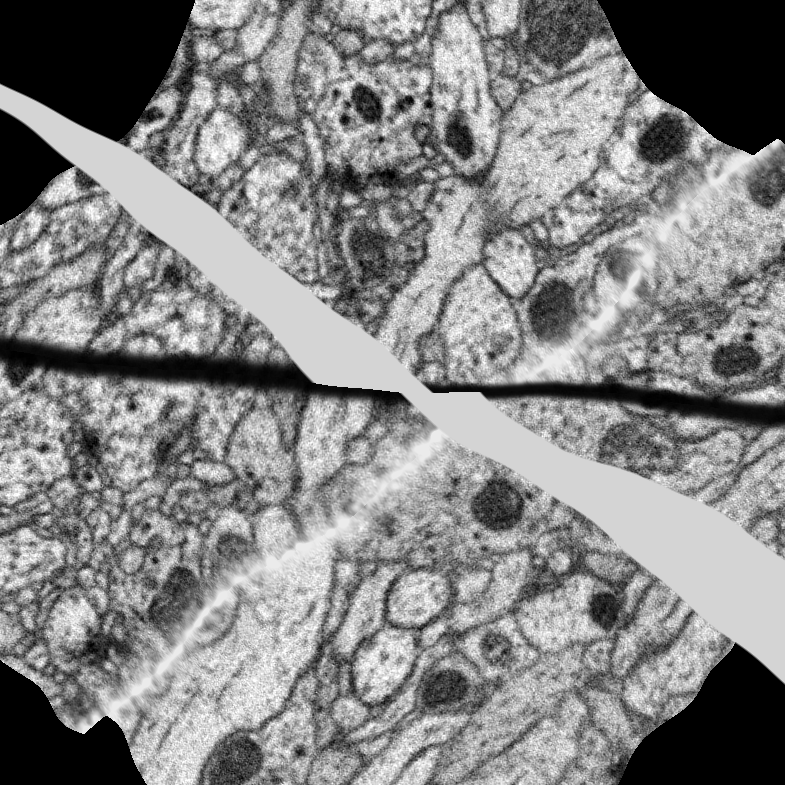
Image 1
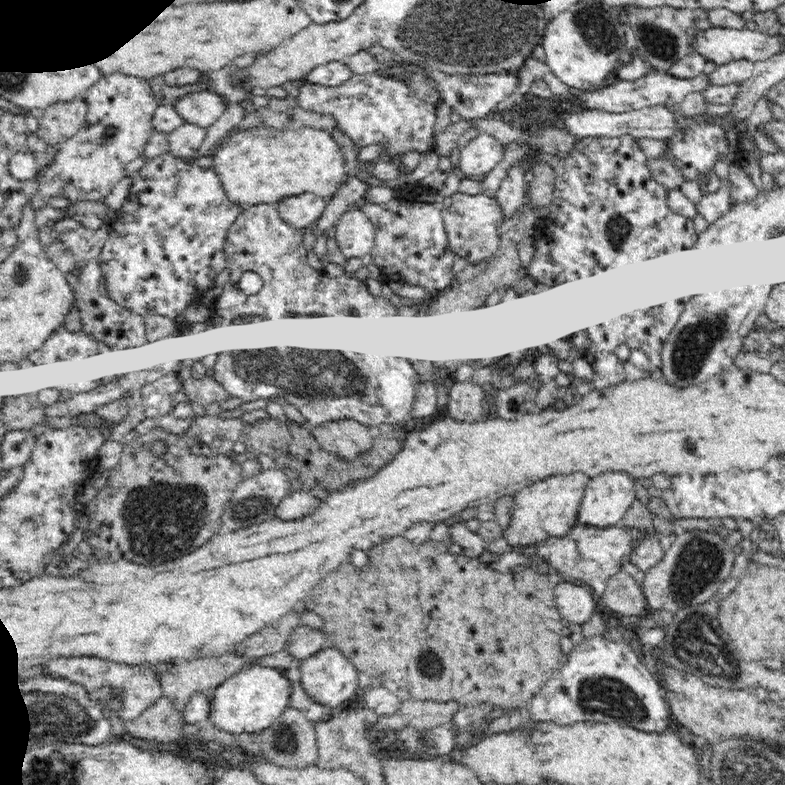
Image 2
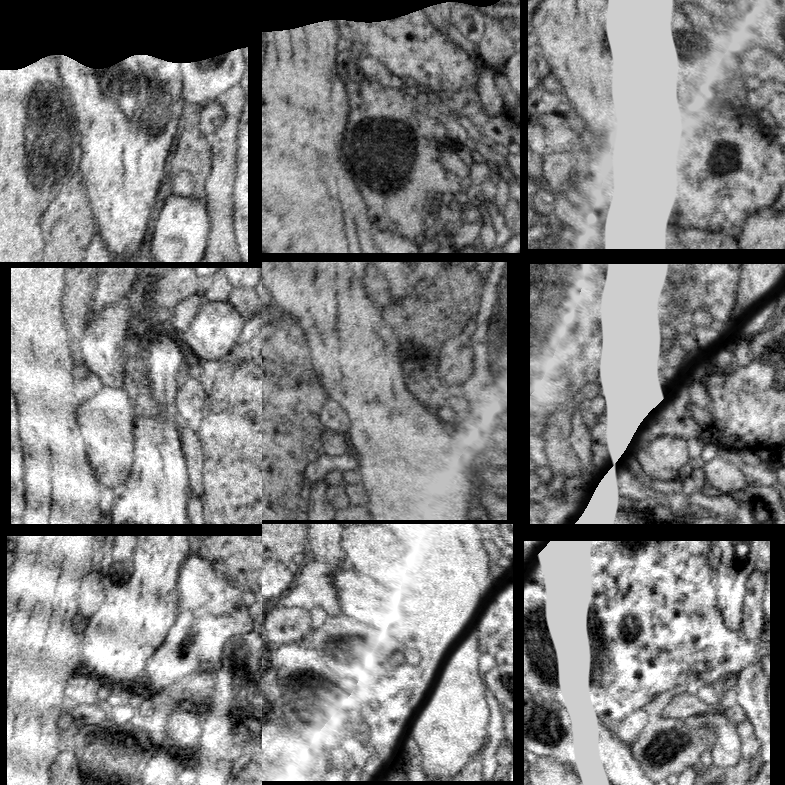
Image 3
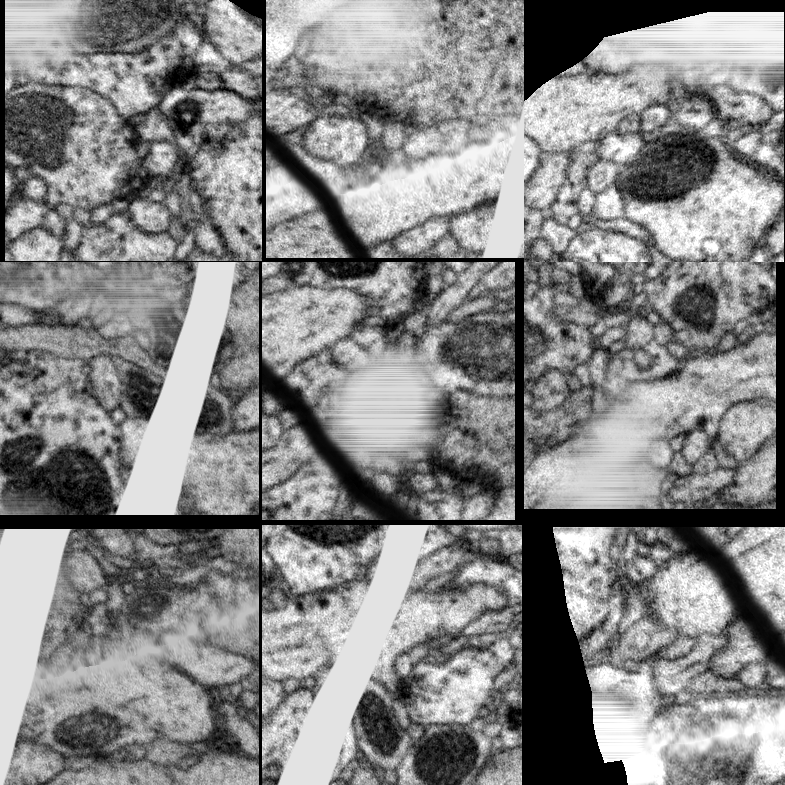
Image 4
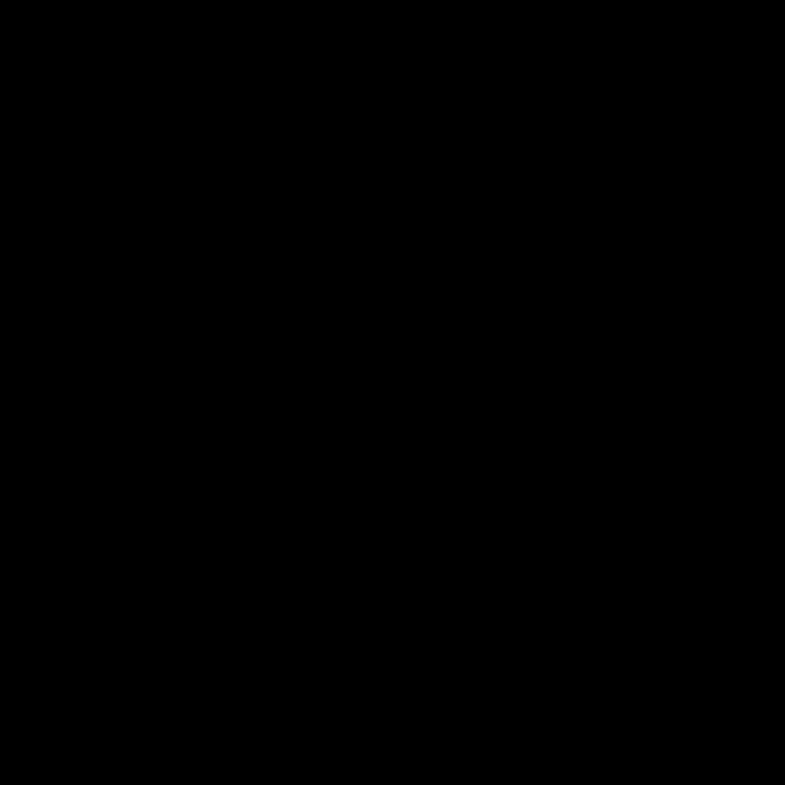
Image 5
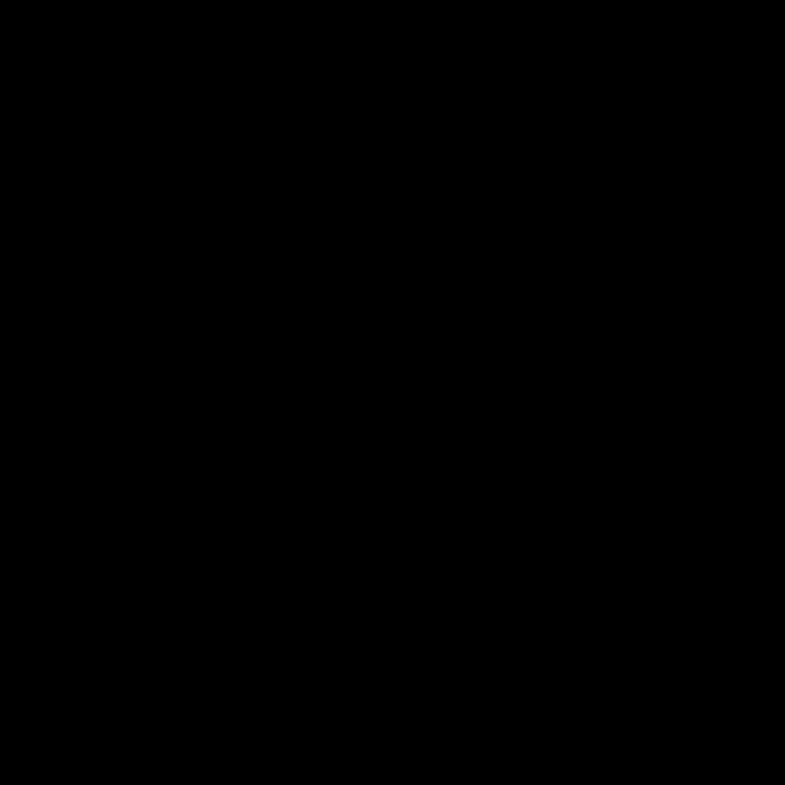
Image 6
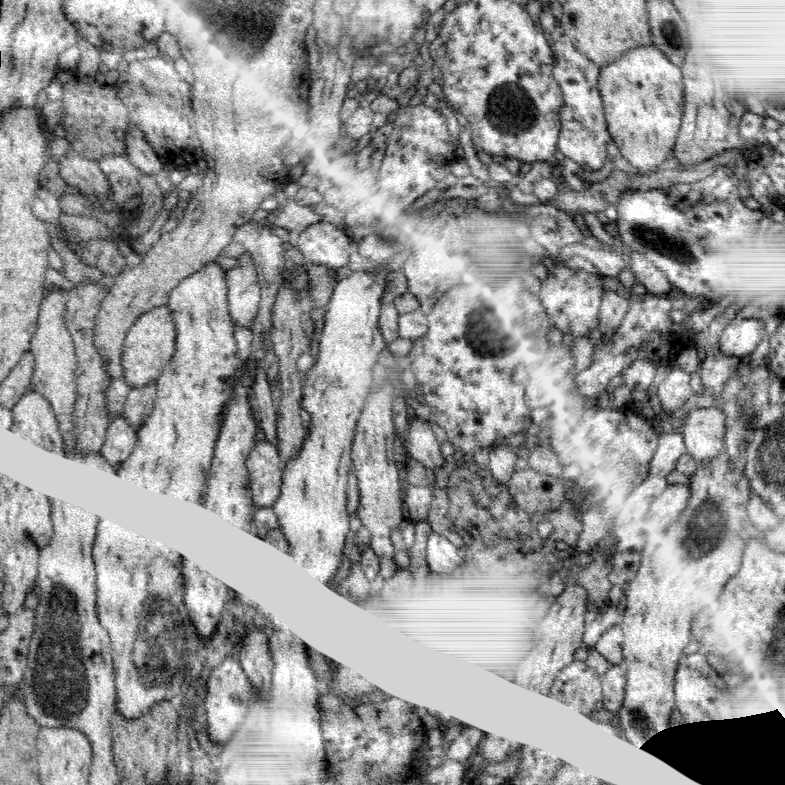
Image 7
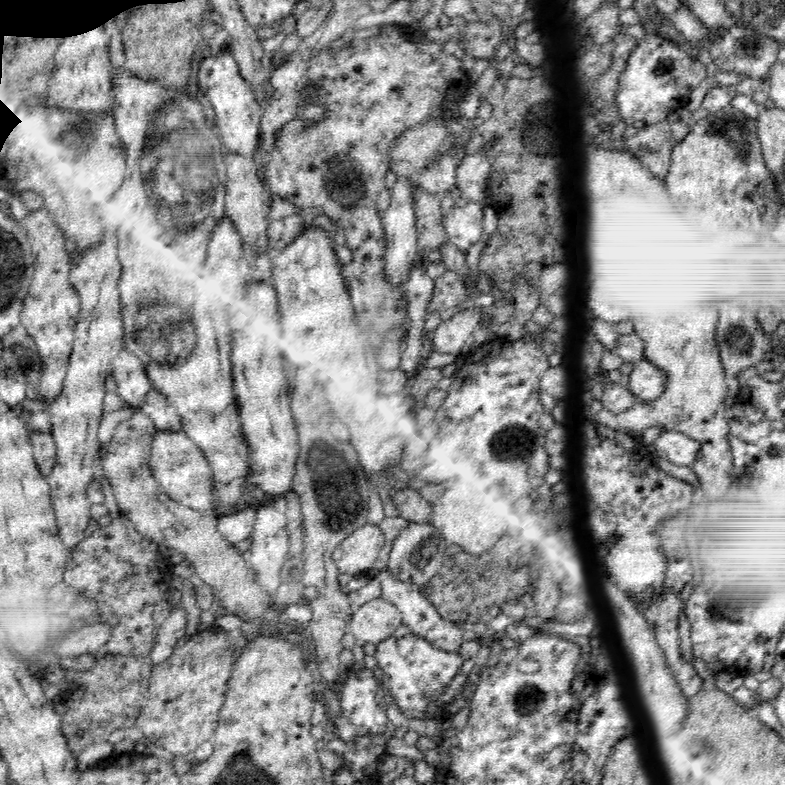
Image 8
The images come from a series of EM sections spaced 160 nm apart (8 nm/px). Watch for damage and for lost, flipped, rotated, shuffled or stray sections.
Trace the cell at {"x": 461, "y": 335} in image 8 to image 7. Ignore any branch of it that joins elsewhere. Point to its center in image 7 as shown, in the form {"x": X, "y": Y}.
{"x": 423, "y": 445}

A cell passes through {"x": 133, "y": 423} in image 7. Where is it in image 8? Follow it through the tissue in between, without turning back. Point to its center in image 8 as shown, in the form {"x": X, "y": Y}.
{"x": 156, "y": 406}

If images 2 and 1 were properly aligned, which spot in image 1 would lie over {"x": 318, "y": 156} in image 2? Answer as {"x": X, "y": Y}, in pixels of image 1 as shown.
{"x": 55, "y": 328}

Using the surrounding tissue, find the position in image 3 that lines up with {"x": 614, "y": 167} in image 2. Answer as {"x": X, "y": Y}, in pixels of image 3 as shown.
{"x": 684, "y": 636}

